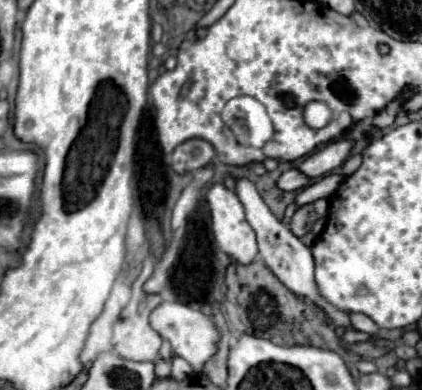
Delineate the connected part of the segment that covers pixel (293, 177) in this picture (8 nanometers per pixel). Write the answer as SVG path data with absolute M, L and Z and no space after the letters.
M290 169L290 171L284 171L280 177L278 177L278 183L276 183L282 191L296 191L296 189L302 189L308 185L308 177L298 173L298 169Z

